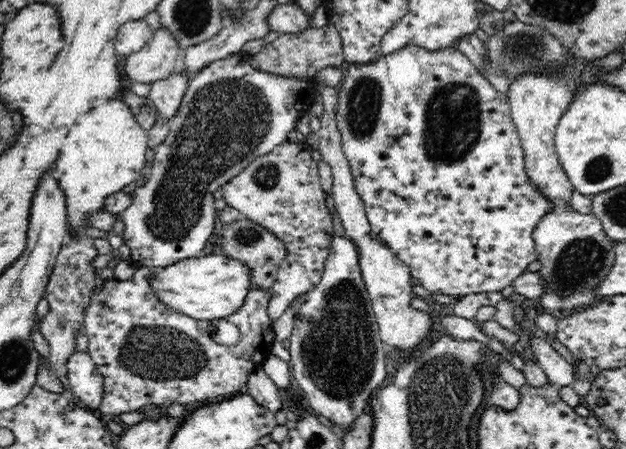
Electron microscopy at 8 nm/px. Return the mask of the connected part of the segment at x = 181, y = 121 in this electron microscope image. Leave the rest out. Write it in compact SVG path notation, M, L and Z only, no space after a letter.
M242 52L235 53L227 59L212 61L188 80L185 97L175 117L168 120L170 132L165 141L154 148L151 176L129 193L131 205L119 214L125 224L121 235L138 267L165 267L203 256L203 249L214 232L215 216L219 215L212 202L213 193L237 177L255 158L287 142L287 135L296 129L297 121L314 101L313 77L285 77L259 71L250 64L250 59L251 56Z

